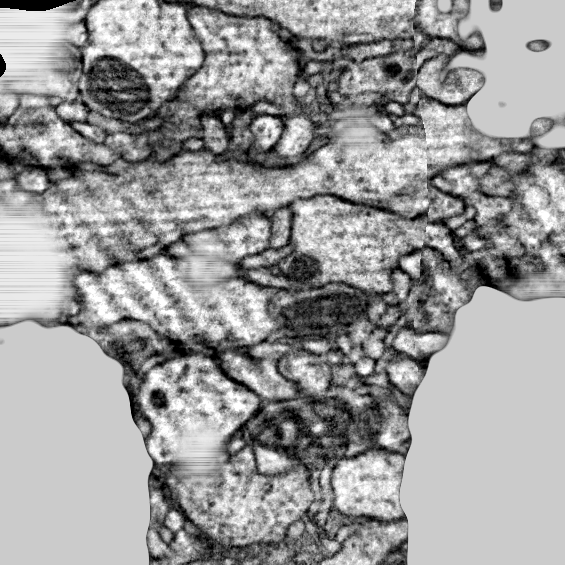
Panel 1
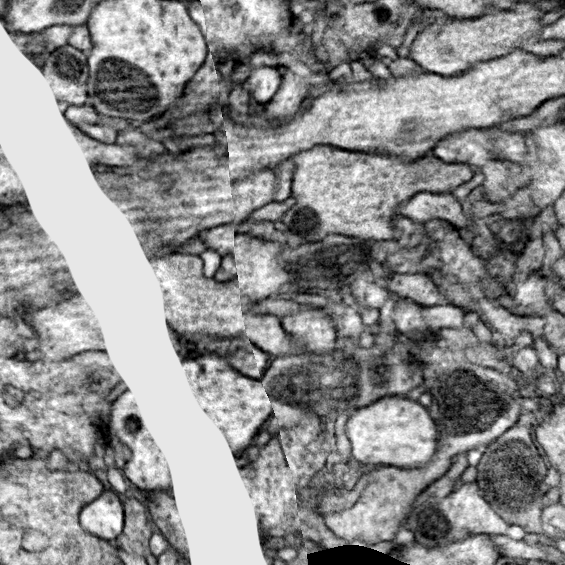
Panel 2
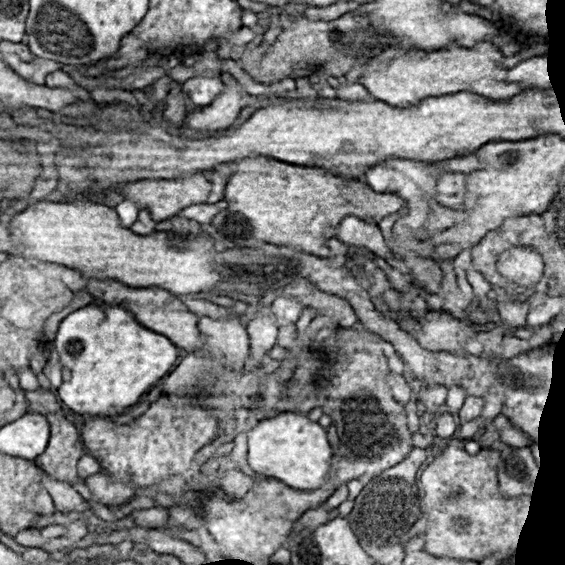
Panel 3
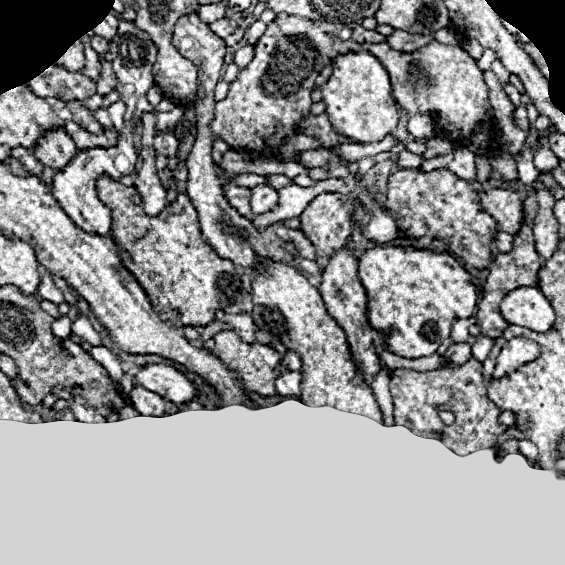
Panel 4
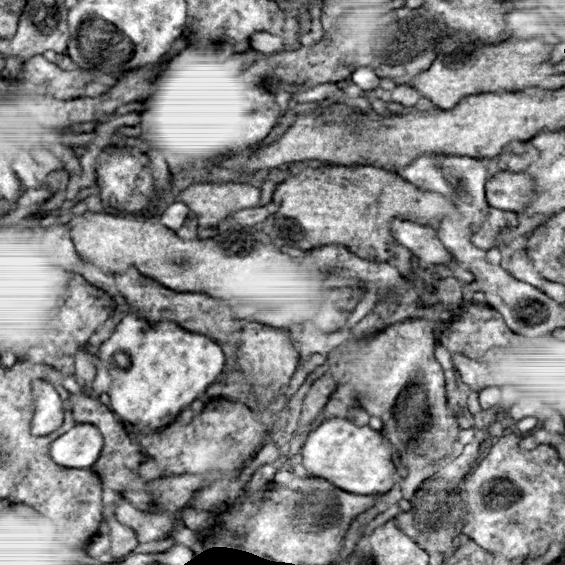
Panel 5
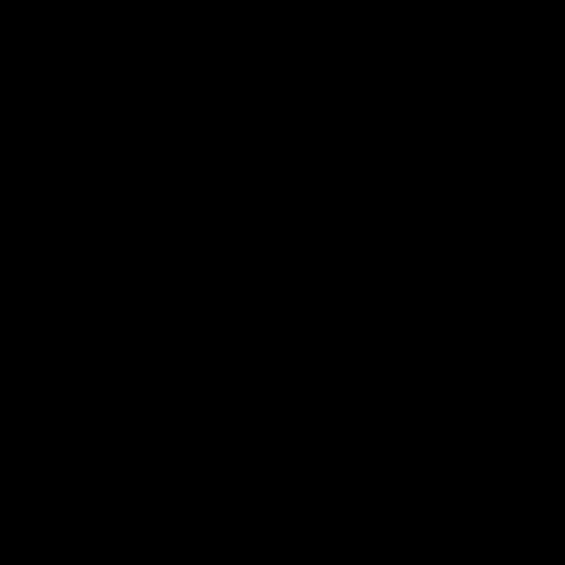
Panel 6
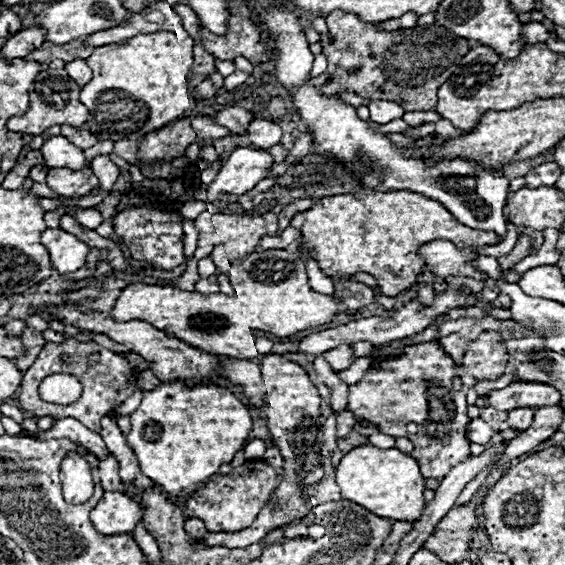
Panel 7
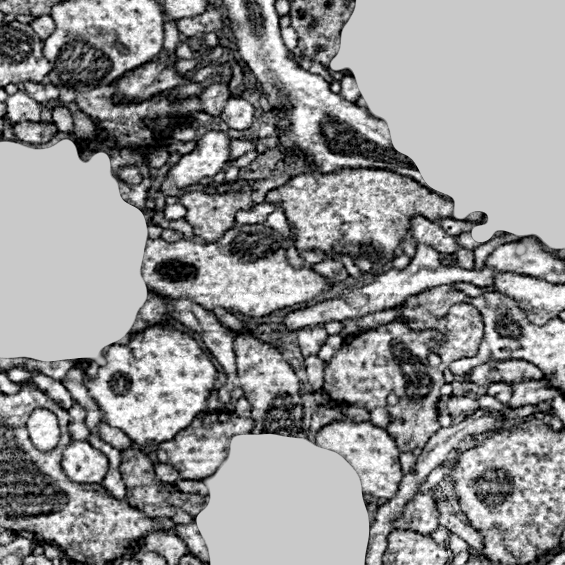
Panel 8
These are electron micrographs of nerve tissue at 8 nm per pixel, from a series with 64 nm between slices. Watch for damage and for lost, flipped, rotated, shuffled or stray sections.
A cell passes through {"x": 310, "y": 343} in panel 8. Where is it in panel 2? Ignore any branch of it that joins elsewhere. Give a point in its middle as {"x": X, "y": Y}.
{"x": 364, "y": 290}

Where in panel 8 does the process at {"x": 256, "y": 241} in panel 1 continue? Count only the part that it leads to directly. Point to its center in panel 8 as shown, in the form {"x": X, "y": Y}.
{"x": 211, "y": 215}

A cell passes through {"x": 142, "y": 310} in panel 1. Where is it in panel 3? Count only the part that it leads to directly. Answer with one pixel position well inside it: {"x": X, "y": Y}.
{"x": 88, "y": 237}

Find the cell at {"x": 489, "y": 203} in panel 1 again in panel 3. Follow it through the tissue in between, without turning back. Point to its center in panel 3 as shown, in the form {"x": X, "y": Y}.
{"x": 440, "y": 219}

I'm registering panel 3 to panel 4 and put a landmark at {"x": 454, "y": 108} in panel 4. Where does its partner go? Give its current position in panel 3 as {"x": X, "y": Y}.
{"x": 223, "y": 517}

